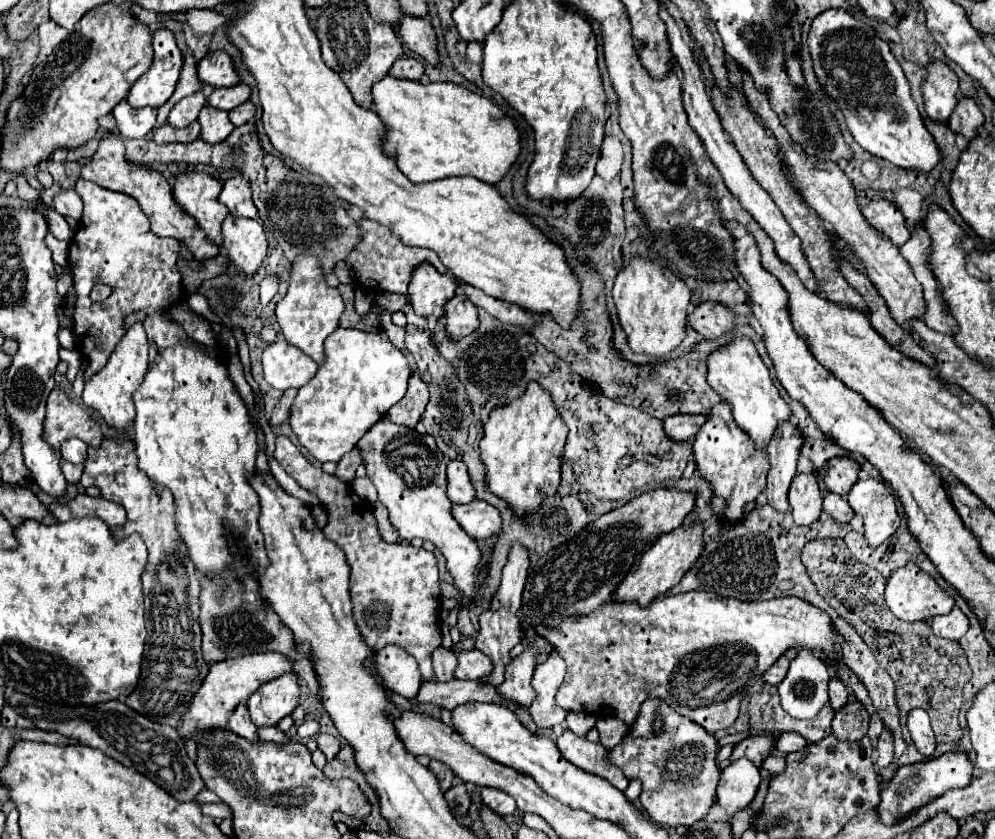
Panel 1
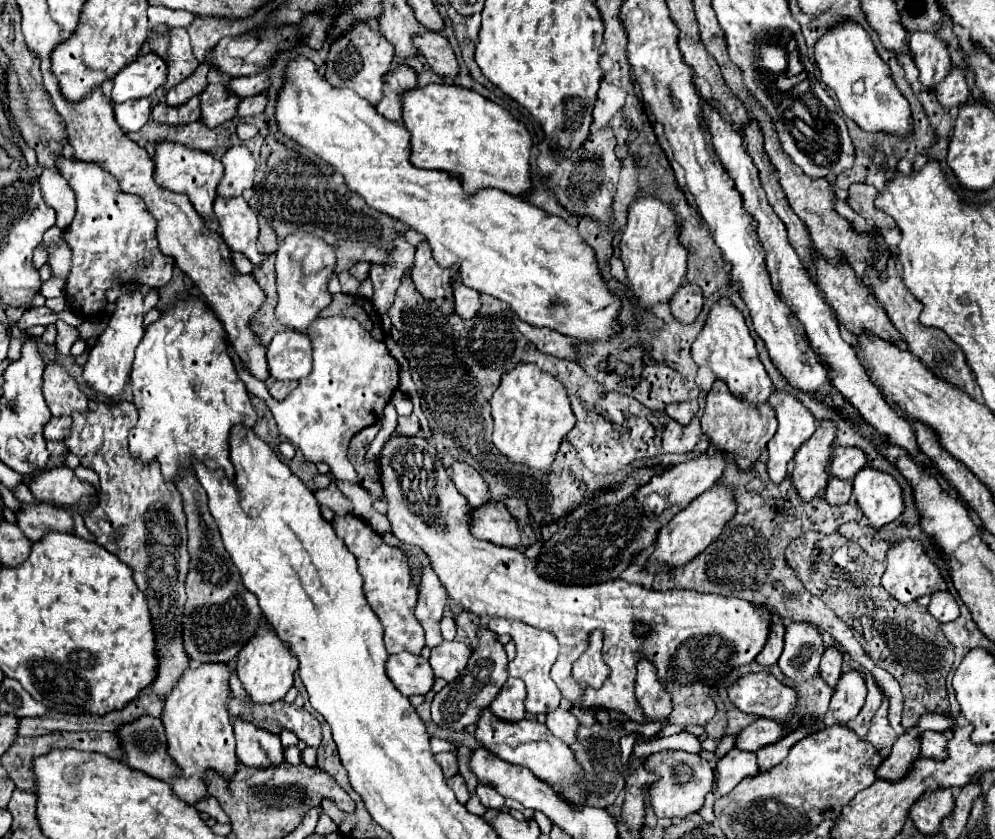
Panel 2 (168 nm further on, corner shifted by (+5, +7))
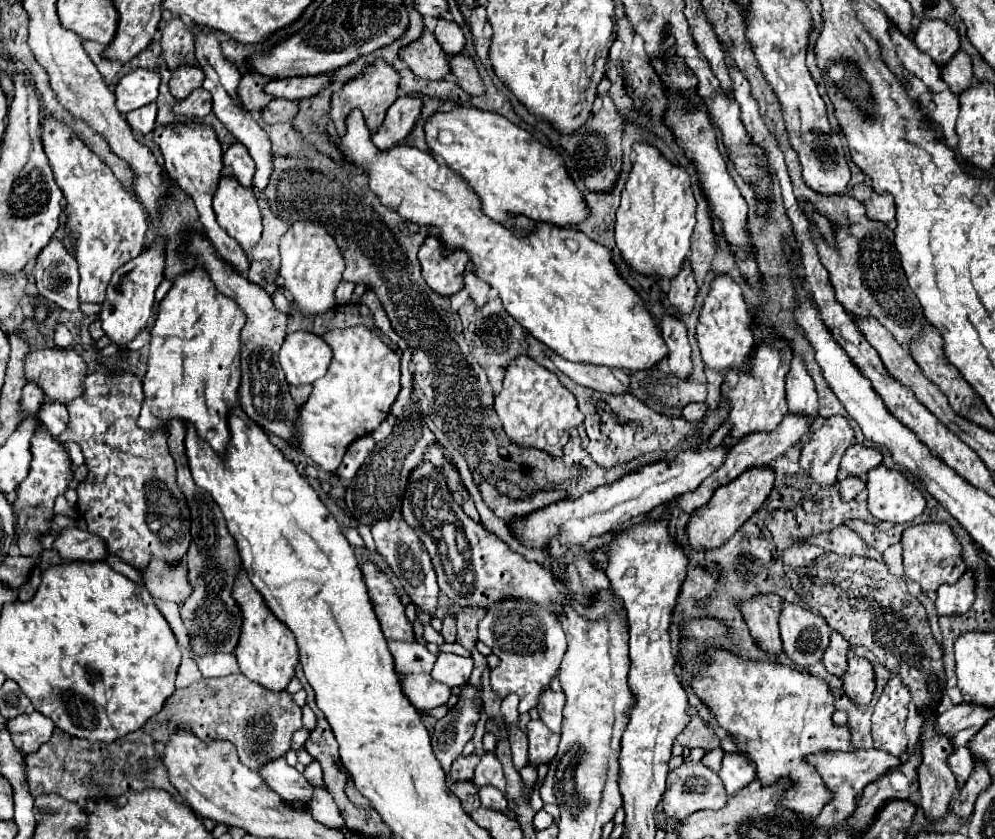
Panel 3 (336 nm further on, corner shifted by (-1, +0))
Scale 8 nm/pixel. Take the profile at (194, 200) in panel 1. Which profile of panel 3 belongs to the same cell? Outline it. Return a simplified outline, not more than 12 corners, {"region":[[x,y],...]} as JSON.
{"region":[[212,127],[152,133],[168,179],[190,199],[206,237],[236,271],[248,257],[216,221],[222,147]]}

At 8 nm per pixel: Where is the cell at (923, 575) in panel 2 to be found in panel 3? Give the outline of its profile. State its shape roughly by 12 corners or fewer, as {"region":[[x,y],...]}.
{"region":[[946,523],[902,533],[904,573],[924,593],[966,569]]}

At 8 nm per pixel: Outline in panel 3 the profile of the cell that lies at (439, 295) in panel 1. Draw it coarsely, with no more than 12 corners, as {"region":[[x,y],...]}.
{"region":[[428,237],[418,253],[422,277],[438,295],[458,293],[468,263],[464,251],[444,257]]}

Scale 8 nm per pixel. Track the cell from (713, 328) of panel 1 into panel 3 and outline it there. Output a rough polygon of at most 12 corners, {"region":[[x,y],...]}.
{"region":[[690,263],[670,281],[668,301],[678,313],[694,311],[698,285]]}

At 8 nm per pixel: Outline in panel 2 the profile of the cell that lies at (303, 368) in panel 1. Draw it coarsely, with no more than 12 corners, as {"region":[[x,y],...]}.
{"region":[[278,332],[268,346],[276,380],[312,372],[310,338]]}

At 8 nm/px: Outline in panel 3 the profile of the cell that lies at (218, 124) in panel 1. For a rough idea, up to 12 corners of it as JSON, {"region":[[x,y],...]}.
{"region":[[246,73],[238,85],[244,111],[260,113],[272,99],[264,93],[270,77]]}

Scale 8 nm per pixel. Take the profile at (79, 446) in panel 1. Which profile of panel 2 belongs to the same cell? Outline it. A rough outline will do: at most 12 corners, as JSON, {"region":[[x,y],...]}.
{"region":[[52,416],[44,426],[46,440],[64,440],[70,416]]}

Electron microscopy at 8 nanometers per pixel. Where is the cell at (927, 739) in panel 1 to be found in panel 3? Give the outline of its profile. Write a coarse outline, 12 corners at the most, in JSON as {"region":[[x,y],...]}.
{"region":[[956,747],[950,755],[950,769],[958,787],[972,773],[972,761],[966,747]]}

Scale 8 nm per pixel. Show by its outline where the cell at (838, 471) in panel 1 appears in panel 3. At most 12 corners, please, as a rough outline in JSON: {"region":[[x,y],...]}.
{"region":[[846,449],[840,467],[848,475],[866,477],[882,463],[876,449]]}

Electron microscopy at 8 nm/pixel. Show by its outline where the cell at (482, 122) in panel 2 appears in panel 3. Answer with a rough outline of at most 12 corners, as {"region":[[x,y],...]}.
{"region":[[506,117],[426,119],[430,153],[508,211],[576,227],[588,207],[562,157]]}

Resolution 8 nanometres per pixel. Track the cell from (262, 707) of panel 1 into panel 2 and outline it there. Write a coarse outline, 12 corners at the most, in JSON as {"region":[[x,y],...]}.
{"region":[[260,616],[236,656],[256,704],[282,700],[298,660]]}

